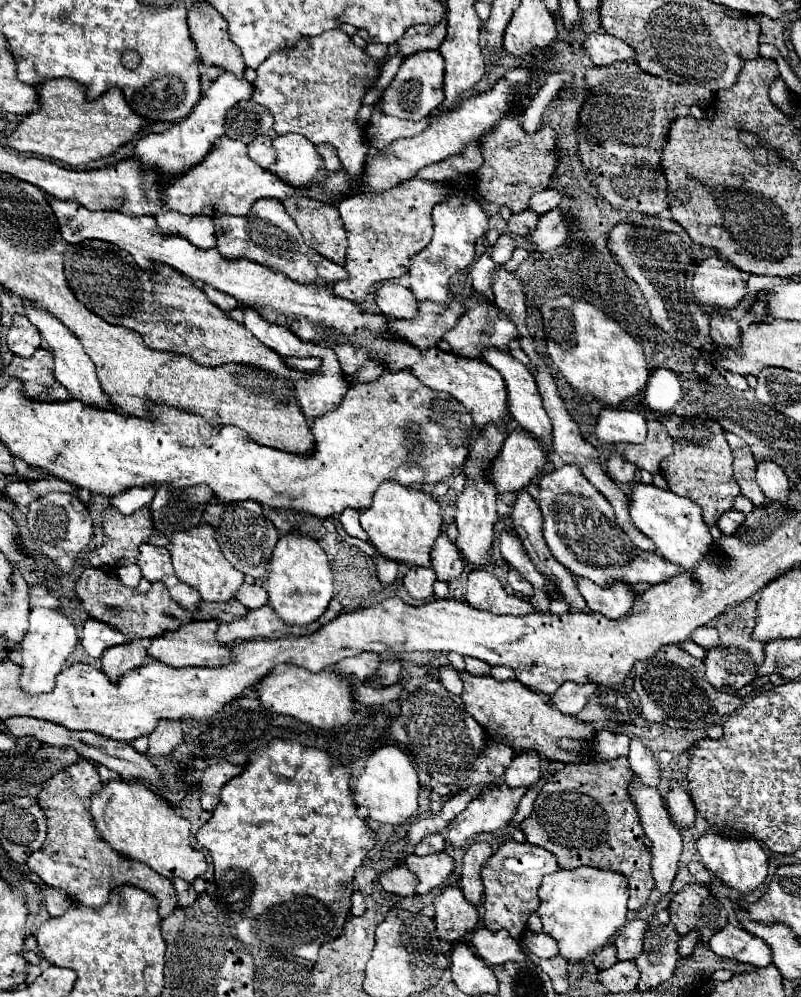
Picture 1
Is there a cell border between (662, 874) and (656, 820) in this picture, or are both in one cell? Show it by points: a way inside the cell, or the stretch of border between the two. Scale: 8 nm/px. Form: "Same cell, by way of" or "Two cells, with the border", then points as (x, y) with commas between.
Same cell, by way of (672, 847)

